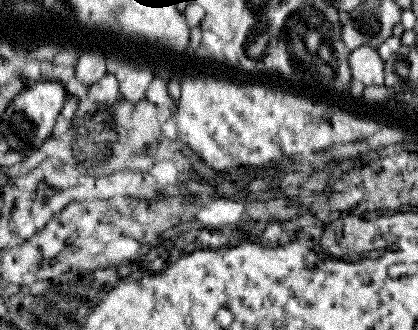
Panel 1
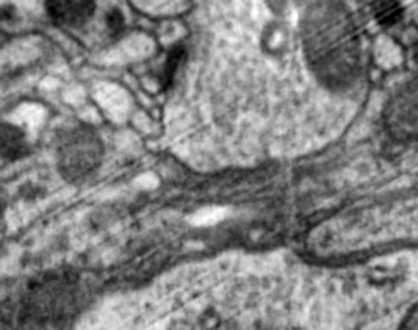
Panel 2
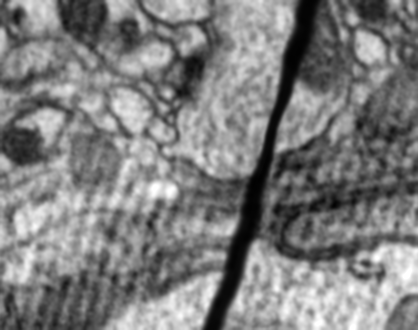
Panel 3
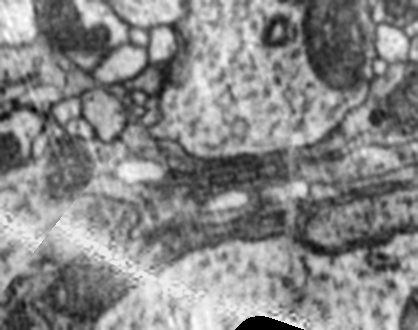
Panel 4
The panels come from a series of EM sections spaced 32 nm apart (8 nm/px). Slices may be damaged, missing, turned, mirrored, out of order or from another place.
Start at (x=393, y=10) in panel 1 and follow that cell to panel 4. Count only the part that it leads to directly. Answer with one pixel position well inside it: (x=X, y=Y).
(x=399, y=0)

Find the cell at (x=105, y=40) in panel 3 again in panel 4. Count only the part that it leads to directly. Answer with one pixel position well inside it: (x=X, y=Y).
(x=85, y=29)

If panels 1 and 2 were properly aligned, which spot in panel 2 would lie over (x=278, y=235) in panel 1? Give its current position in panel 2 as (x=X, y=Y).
(x=263, y=234)

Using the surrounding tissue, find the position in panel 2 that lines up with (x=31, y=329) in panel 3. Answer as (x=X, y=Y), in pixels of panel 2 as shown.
(x=14, y=322)

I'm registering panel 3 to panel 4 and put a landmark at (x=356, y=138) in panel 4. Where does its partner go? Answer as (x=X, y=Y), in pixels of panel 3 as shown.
(x=340, y=146)

